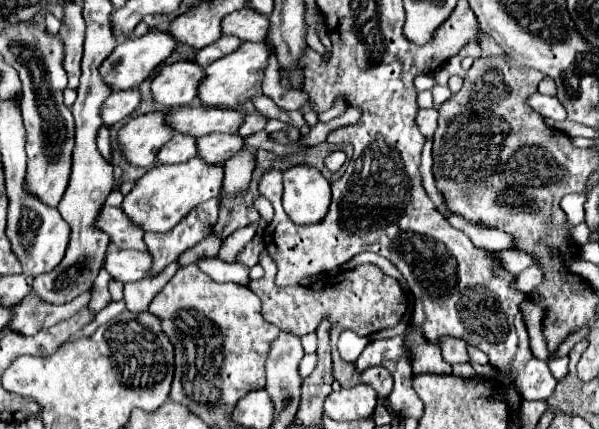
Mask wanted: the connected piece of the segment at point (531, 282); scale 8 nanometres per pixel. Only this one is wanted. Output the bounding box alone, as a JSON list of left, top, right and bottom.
[515,266,543,292]

